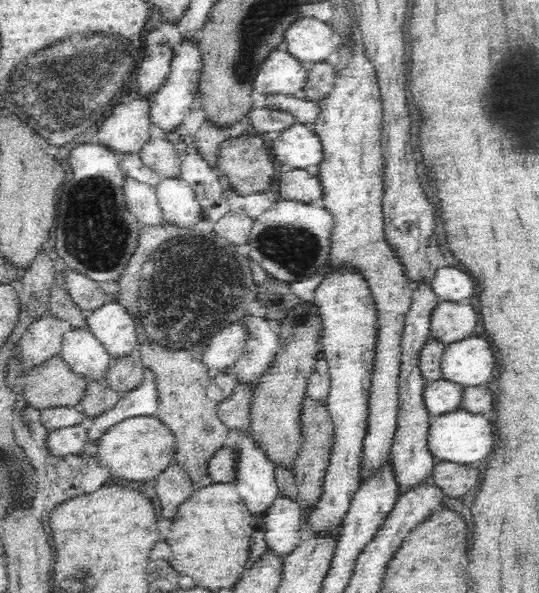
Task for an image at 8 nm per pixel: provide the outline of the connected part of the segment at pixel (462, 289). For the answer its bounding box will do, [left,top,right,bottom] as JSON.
[431,267,474,302]

